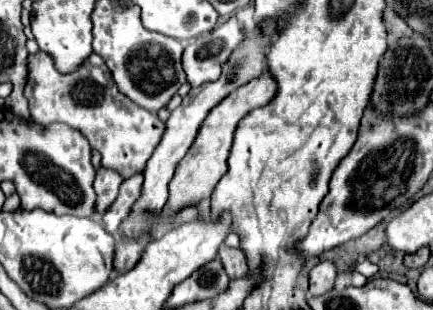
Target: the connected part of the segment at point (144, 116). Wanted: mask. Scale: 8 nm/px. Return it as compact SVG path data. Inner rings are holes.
M39 50L37 54L29 54L25 96L29 100L29 114L33 122L43 126L65 122L81 130L91 148L101 152L101 164L117 170L123 178L129 178L145 168L145 162L151 158L165 130L165 124L157 118L157 114L129 102L129 98L117 90L109 70L105 70L103 58L95 52L69 74L61 74L47 52Z

